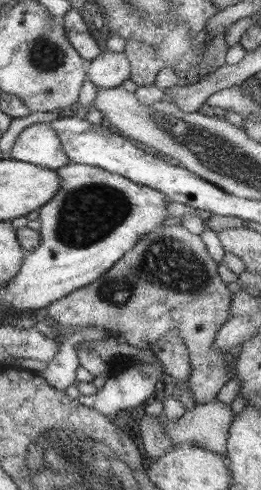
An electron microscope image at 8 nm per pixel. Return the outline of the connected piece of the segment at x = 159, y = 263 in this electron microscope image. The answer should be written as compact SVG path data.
M168 222L160 224L138 239L130 250L104 272L102 278L93 280L90 284L51 302L46 307L48 315L44 319L60 328L70 328L70 326L103 328L110 333L110 336L123 338L130 346L140 350L151 350L158 338L174 329L188 351L190 363L190 374L186 381L188 393L196 405L202 405L214 400L216 394L231 377L230 372L226 374L226 365L223 361L226 350L215 350L211 346L216 331L231 316L230 295L226 283L217 273L217 263L212 261L200 237L188 232L180 224L174 225Z

